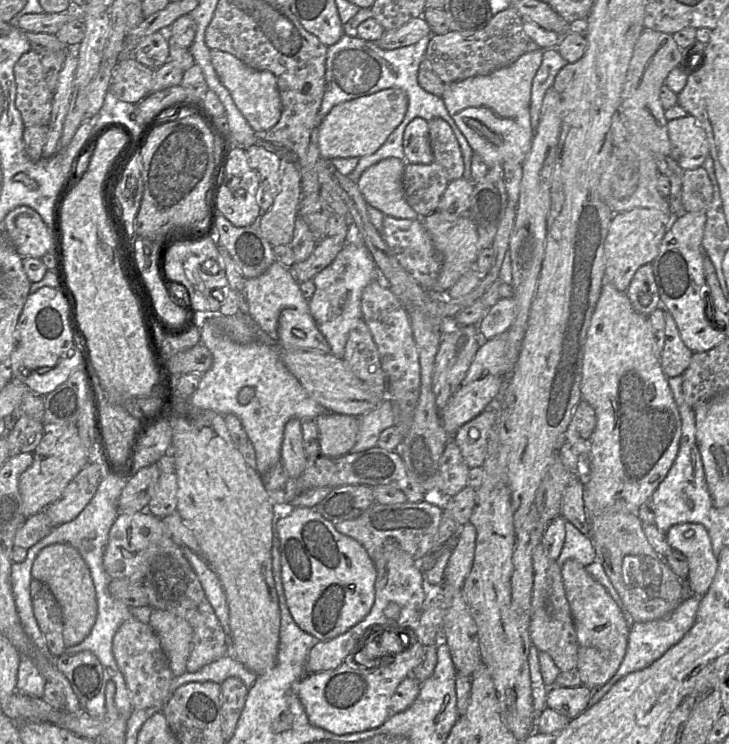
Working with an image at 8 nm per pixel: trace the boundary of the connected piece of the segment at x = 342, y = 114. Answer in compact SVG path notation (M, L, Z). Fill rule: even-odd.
M399 88L383 89L334 106L319 126L320 156L331 160L373 154L402 122L407 107L407 94Z

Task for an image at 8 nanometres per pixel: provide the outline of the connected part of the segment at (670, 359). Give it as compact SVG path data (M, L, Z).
M665 310L665 341L660 356L661 368L669 377L681 375L688 367L693 352L681 340L677 325L669 311Z

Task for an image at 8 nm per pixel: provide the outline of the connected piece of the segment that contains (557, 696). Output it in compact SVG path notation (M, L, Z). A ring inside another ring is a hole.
M584 685L578 687L549 688L546 705L569 719L575 718L589 708L592 690Z

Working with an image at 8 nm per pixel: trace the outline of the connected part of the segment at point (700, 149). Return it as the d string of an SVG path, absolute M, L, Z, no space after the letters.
M692 115L668 121L671 156L683 170L702 167L710 155L707 135Z

